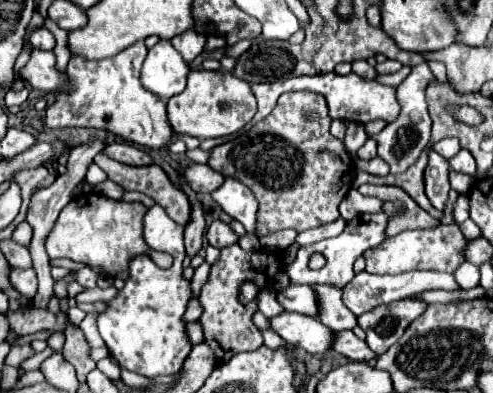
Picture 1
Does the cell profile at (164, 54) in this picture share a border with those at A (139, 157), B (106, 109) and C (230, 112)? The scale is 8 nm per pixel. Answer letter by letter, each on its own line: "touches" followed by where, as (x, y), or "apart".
A: apart
B: touches (144, 86)
C: touches (183, 89)

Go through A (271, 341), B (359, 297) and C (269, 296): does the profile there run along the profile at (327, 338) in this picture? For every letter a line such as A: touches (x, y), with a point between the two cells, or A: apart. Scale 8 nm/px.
A: touches (280, 336)
B: apart
C: touches (277, 315)

